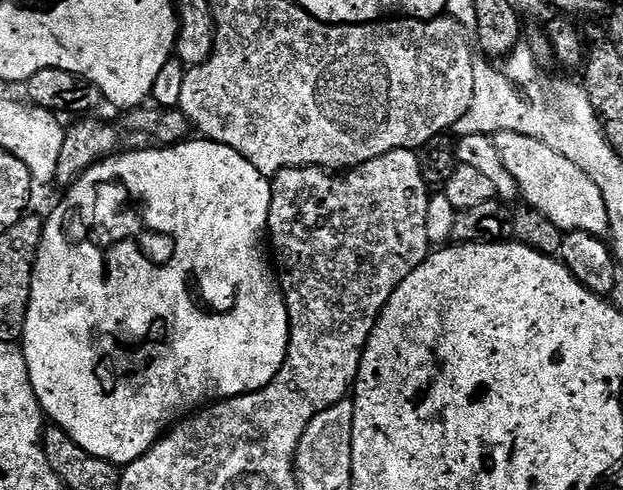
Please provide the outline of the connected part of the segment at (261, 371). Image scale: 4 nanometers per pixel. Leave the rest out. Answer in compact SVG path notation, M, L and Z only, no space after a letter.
M188 140L179 143L178 146L165 146L162 148L151 148L155 150L127 150L116 152L110 158L103 158L91 166L81 177L71 186L66 187L63 199L55 206L55 211L46 215L43 224L43 239L39 249L39 258L35 261L35 279L31 285L31 295L29 296L29 312L25 316L25 332L21 339L21 349L27 367L29 368L29 380L33 384L33 392L39 401L39 407L43 409L44 415L54 425L60 426L68 436L85 452L93 456L101 456L105 460L114 462L116 466L126 467L128 462L137 460L146 450L154 446L163 437L168 428L174 427L180 420L196 413L200 408L208 404L214 404L224 398L236 398L242 394L254 394L255 391L265 388L277 376L277 372L283 367L283 361L287 355L287 345L291 339L291 325L289 324L289 312L287 302L283 299L283 288L280 279L277 277L276 267L265 249L265 235L267 234L267 221L269 220L269 208L271 207L271 182L268 175L261 173L245 156L241 156L233 148L229 148L220 142L210 140Z

